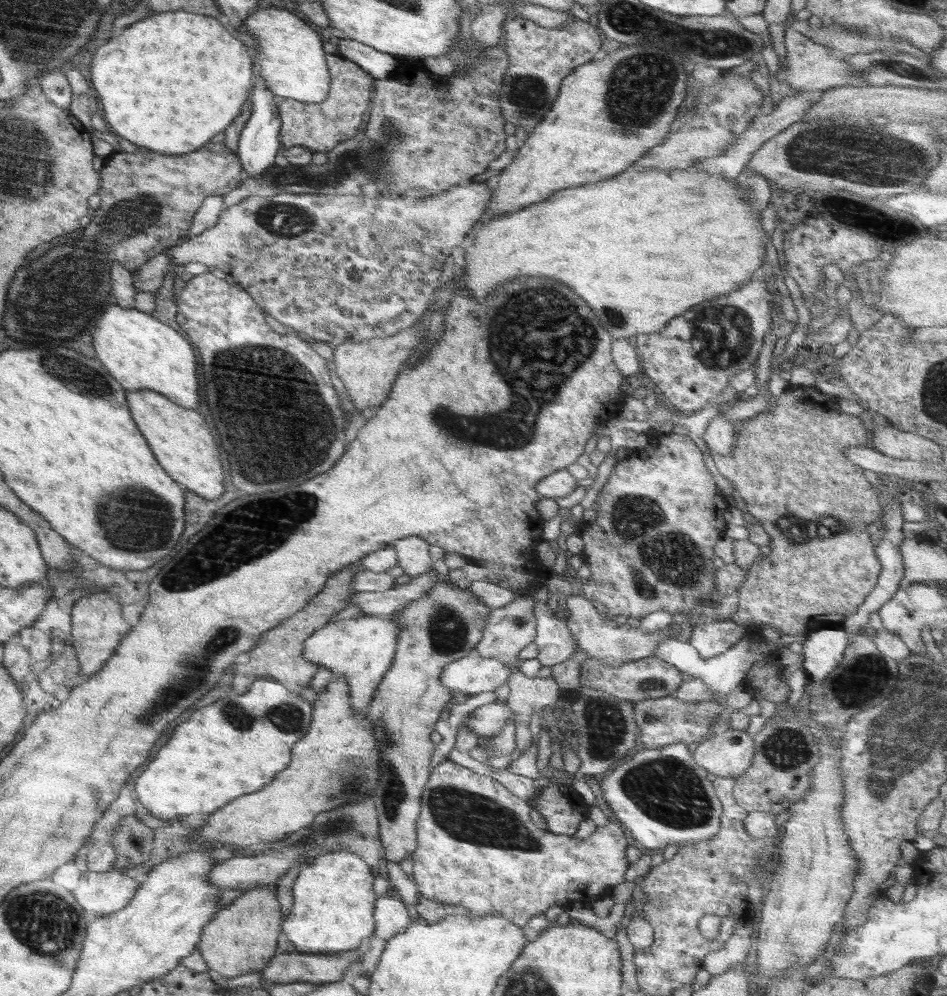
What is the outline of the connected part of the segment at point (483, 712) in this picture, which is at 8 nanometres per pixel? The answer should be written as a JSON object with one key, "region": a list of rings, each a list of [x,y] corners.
{"region":[[[494,701],[477,708],[467,726],[479,738],[485,738],[498,734],[507,722],[514,723],[514,711],[508,705]]]}

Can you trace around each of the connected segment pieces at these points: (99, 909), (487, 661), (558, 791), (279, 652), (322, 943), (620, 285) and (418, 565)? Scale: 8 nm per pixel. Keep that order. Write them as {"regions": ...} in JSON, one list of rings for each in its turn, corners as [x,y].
{"regions":[[[[88,871],[81,876],[72,894],[91,918],[124,909],[140,886],[136,878],[124,876],[122,871]]],[[[470,655],[443,668],[439,683],[453,694],[466,698],[480,692],[495,691],[511,676],[511,668],[497,658]]],[[[549,783],[530,802],[548,823],[548,831],[556,834],[574,835],[589,814],[590,805],[574,788],[565,785]]],[[[350,570],[332,574],[326,580],[326,586],[322,586],[322,590],[318,591],[318,594],[306,604],[305,608],[282,621],[282,624],[274,629],[262,634],[255,648],[244,656],[244,662],[236,662],[231,684],[232,688],[236,690],[236,694],[244,694],[254,681],[265,676],[282,683],[282,686],[292,693],[298,693],[302,688],[309,687],[309,682],[319,666],[303,659],[304,643],[316,630],[320,630],[330,622],[329,619],[334,614],[350,606],[348,600],[354,598],[354,594],[356,594],[356,591],[352,589],[352,580],[354,580],[354,572],[350,572]]],[[[346,850],[318,855],[306,864],[295,879],[292,887],[294,904],[290,912],[281,921],[281,931],[300,953],[341,953],[358,949],[360,942],[368,938],[375,929],[373,912],[376,893],[372,890],[374,882],[371,866],[361,856]]],[[[682,169],[634,171],[588,186],[553,192],[544,202],[490,220],[490,238],[488,222],[475,225],[474,244],[472,234],[470,242],[464,240],[462,244],[462,284],[474,300],[484,302],[484,298],[502,282],[524,276],[548,276],[570,286],[592,310],[596,310],[596,318],[612,338],[620,340],[640,333],[655,333],[678,314],[684,314],[684,310],[704,302],[704,298],[738,290],[738,286],[760,268],[766,252],[762,250],[766,234],[744,200],[738,200],[740,194],[736,192],[736,182],[710,178],[710,174],[704,174],[704,171]]],[[[409,536],[392,543],[397,551],[397,566],[414,578],[436,566],[428,554],[428,544],[419,536]]]]}

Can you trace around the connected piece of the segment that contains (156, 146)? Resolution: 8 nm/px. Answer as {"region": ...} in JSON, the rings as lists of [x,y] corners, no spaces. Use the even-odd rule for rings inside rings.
{"region":[[[185,10],[153,13],[129,25],[123,30],[122,34],[113,37],[106,44],[98,47],[92,56],[90,80],[92,80],[94,91],[100,96],[100,104],[102,103],[102,107],[105,110],[103,119],[107,124],[108,130],[119,139],[126,138],[126,140],[130,140],[140,148],[148,148],[150,151],[166,155],[194,153],[194,151],[208,144],[210,139],[216,136],[218,132],[224,132],[240,116],[243,105],[250,99],[255,77],[254,58],[251,50],[240,38],[234,35],[234,30],[231,27],[224,28],[224,26],[227,25],[221,18],[214,18],[204,14],[192,14]]]}

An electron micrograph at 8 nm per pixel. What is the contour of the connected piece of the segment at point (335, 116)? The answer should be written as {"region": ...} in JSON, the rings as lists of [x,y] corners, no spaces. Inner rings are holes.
{"region":[[[326,54],[325,59],[331,76],[331,85],[328,98],[324,102],[306,103],[285,99],[278,105],[282,123],[279,139],[283,150],[293,146],[305,146],[312,153],[327,154],[337,144],[354,137],[358,132],[364,112],[372,100],[375,78],[340,54]]]}

